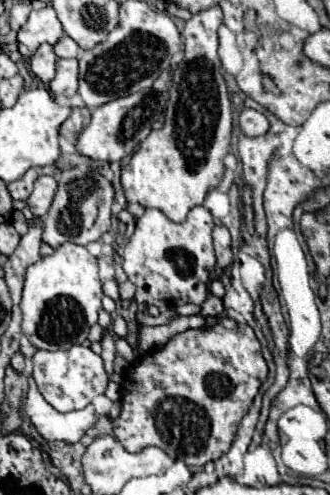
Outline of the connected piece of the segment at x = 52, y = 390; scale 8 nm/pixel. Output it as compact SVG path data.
M73 345L67 351L37 351L33 355L33 379L49 405L67 413L87 407L97 395L103 395L109 383L109 375L103 367L103 359L89 347Z

